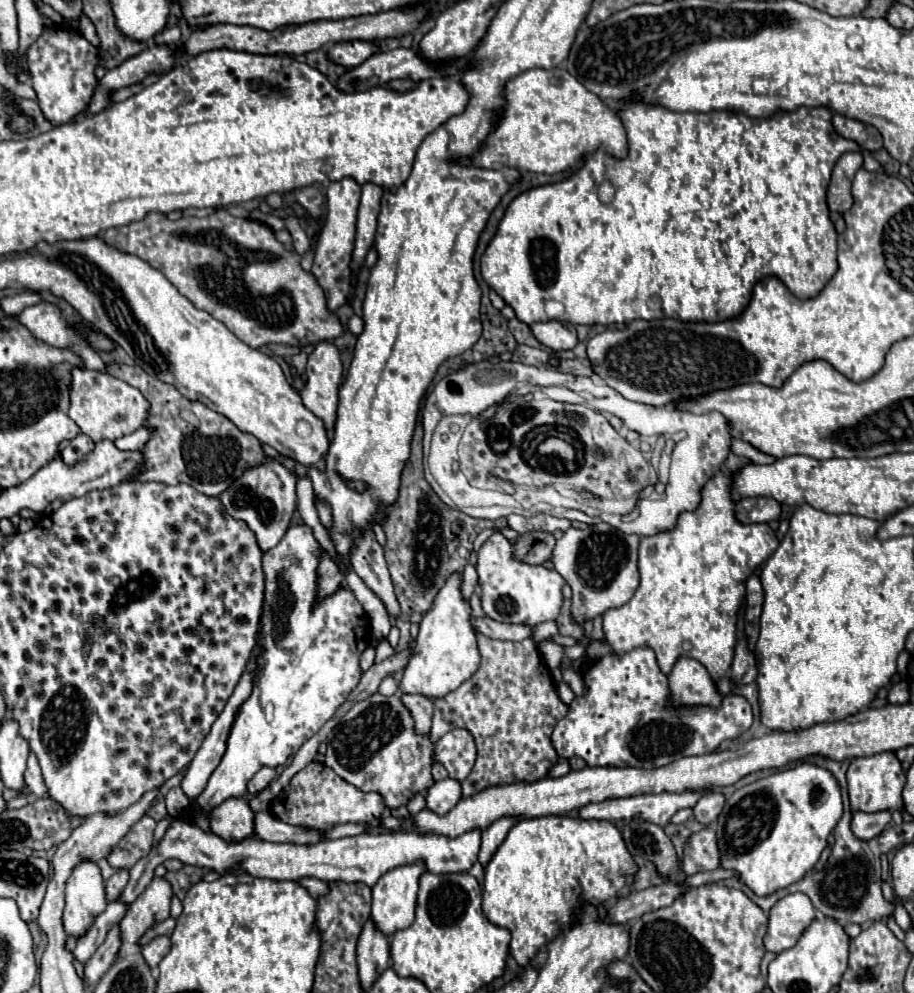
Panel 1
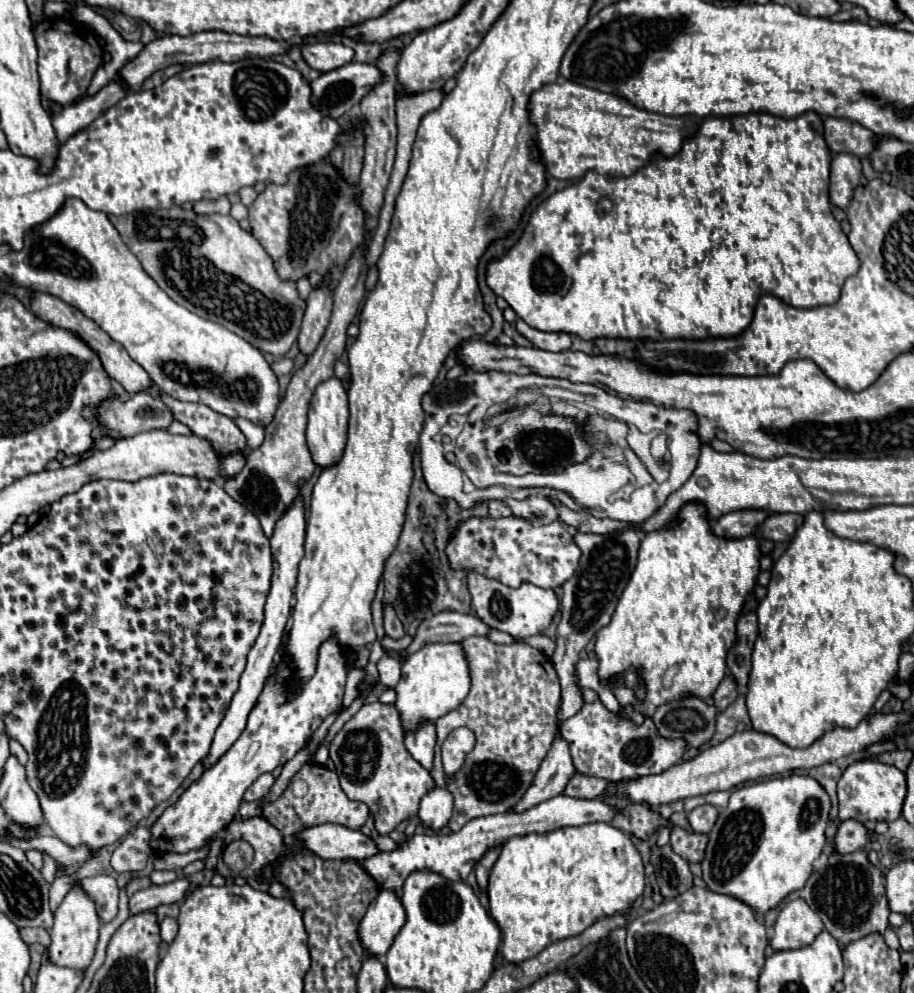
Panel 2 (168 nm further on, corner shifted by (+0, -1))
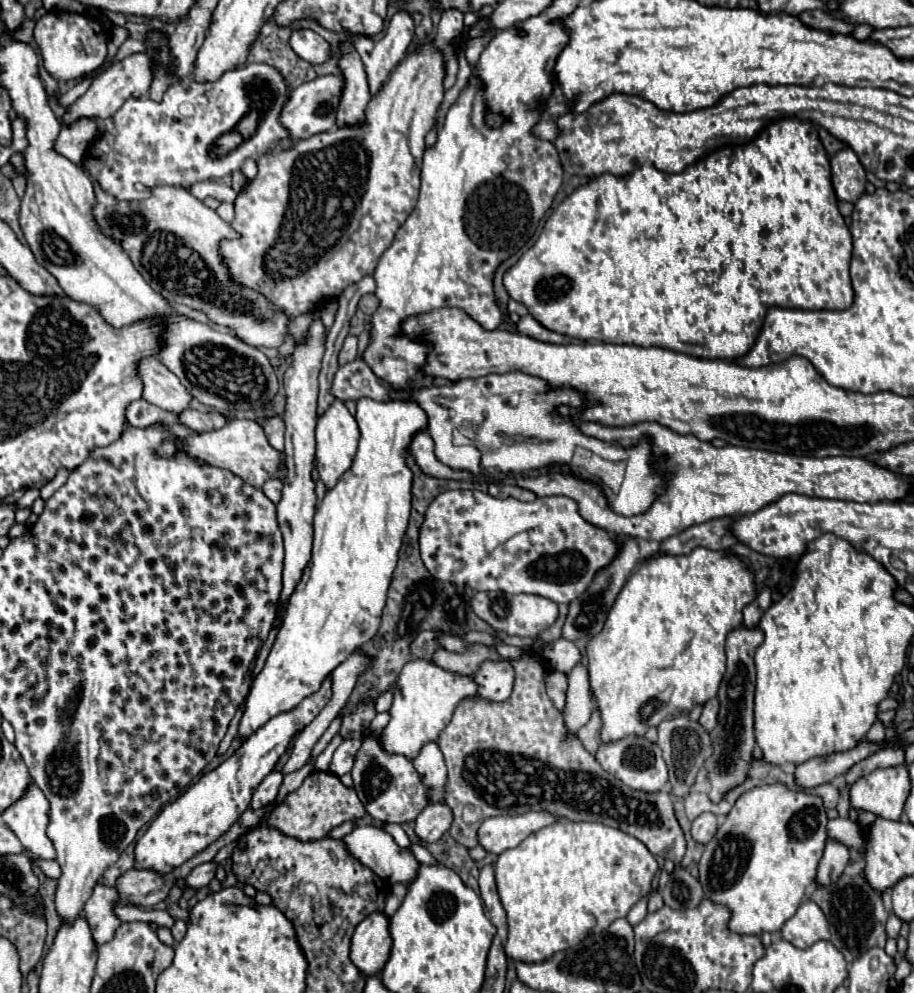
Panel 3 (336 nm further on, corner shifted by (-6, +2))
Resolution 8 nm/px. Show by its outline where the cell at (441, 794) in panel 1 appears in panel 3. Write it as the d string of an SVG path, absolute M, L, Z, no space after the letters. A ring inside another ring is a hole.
M429 803L415 819L415 833L423 841L437 841L449 831L453 823L453 811L447 803Z

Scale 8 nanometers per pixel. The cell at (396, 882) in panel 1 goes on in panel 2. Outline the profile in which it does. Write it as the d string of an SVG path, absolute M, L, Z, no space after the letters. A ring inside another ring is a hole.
M381 890L359 922L359 942L369 956L383 956L405 922L405 910L395 890Z

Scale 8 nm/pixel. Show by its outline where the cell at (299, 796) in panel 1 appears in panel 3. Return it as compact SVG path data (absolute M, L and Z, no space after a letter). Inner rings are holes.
M313 771L301 787L285 797L283 803L279 803L267 823L271 827L277 827L289 837L297 837L301 841L313 841L313 839L323 839L333 827L345 823L345 821L357 821L365 815L365 807L361 805L357 793L351 787L345 787L341 779L335 773L329 771Z

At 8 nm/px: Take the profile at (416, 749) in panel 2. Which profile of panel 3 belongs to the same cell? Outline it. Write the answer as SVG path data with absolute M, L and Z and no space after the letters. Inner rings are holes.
M435 741L425 743L425 747L421 747L419 755L413 759L413 765L421 773L423 783L431 787L431 801L443 801L441 791L447 781L447 767L439 745Z

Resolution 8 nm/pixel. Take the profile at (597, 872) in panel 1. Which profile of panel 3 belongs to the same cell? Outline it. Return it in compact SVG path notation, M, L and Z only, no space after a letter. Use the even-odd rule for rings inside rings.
M559 821L529 835L521 845L503 851L495 861L497 891L509 923L507 957L523 963L541 963L553 953L577 945L587 935L601 933L615 919L625 917L649 893L657 869L655 857L639 839L603 823Z

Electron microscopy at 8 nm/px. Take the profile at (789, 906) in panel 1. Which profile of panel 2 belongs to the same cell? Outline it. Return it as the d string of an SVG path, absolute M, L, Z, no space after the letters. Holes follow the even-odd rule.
M793 900L785 904L775 926L771 948L773 950L793 950L809 946L823 932L821 918L807 906L807 902Z

